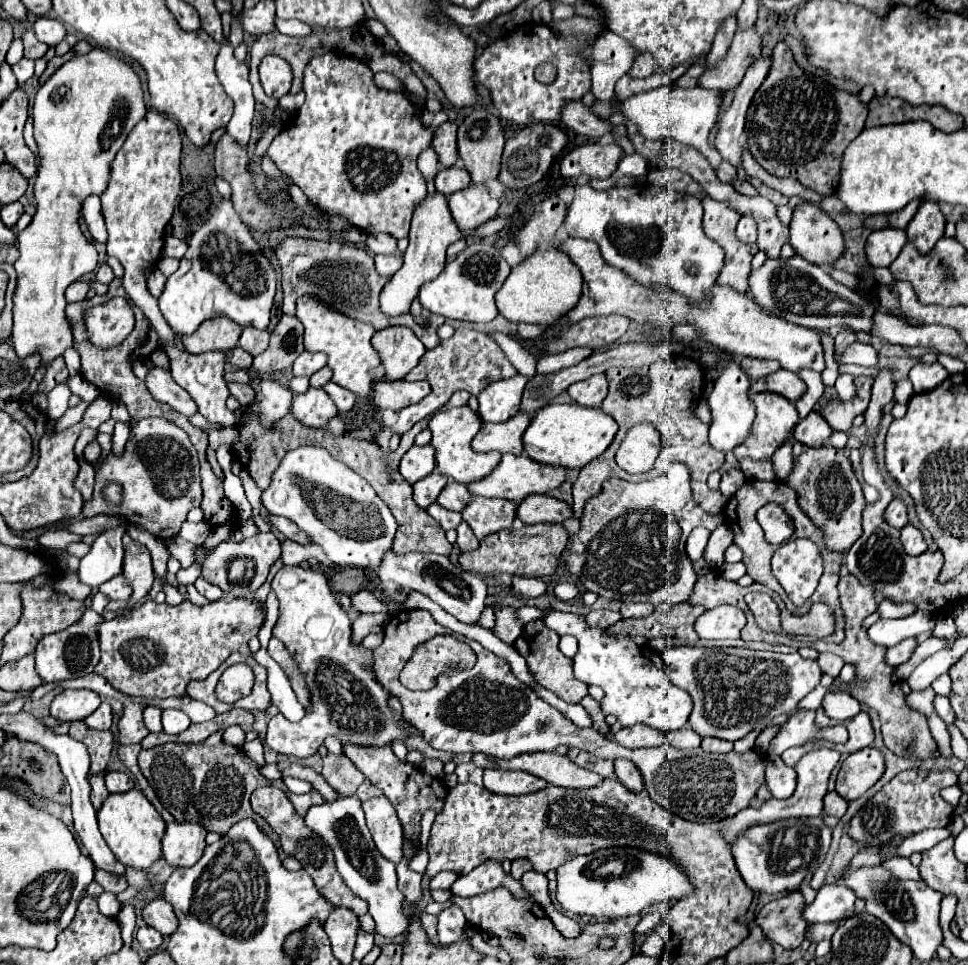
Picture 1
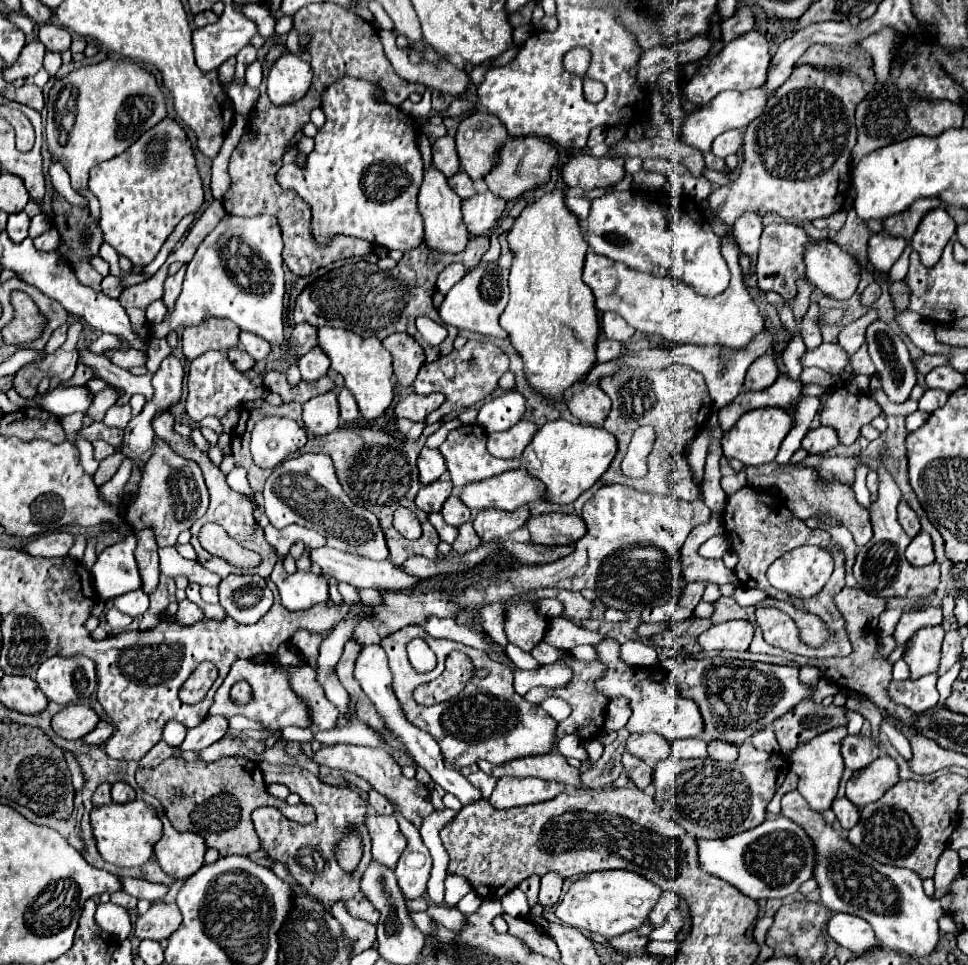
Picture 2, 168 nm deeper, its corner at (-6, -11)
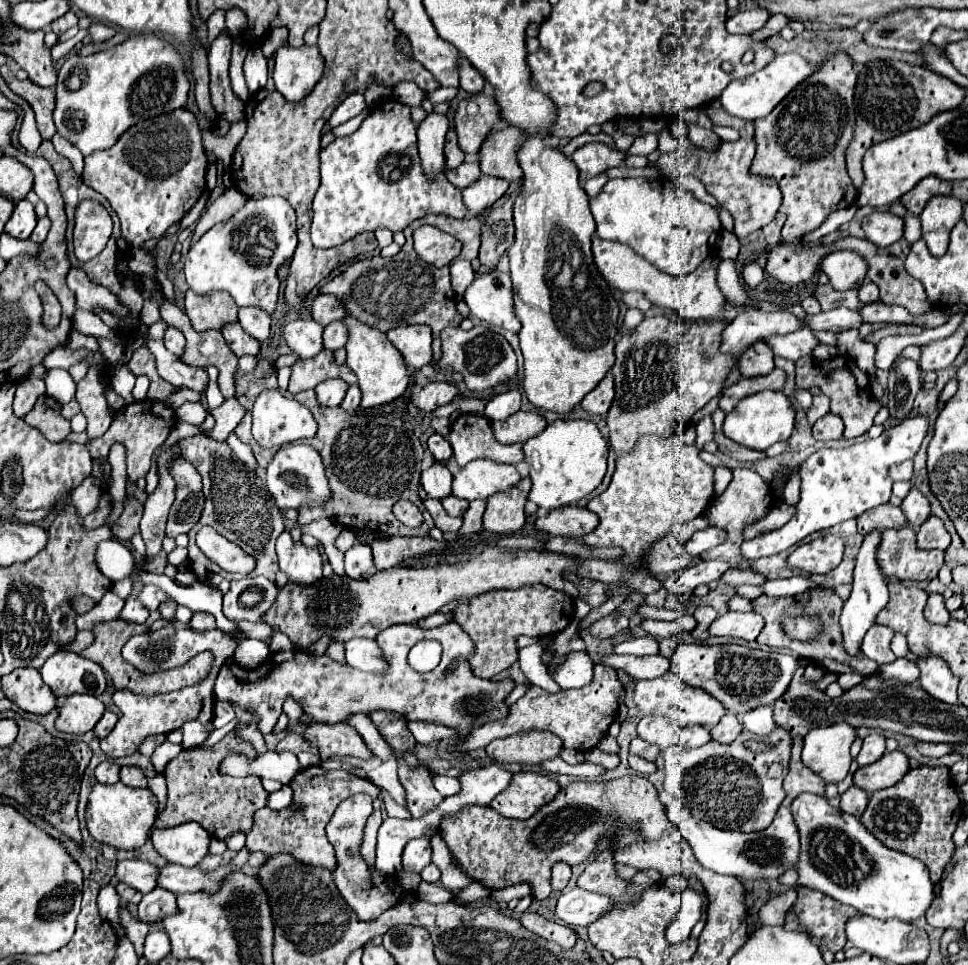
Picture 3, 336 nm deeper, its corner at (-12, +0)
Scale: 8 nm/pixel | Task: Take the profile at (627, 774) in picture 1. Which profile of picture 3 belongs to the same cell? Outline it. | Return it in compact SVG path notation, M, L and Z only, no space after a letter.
M634 738L634 740L632 740L632 744L630 744L630 754L636 754L636 756L640 756L640 758L644 758L644 760L654 762L654 760L658 758L660 750L658 750L656 746L652 746L652 744L644 742L642 738Z

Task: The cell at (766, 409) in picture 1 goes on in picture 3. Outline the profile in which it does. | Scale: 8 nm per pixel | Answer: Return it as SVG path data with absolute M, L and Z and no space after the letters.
M772 390L742 398L736 404L736 408L730 414L726 414L726 420L724 420L724 434L730 440L752 450L768 450L772 444L780 440L788 440L792 434L792 428L794 428L794 410L788 398L782 392L772 392Z

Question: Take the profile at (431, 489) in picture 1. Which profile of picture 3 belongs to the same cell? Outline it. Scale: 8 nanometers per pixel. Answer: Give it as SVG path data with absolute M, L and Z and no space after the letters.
M434 462L430 468L422 470L422 478L420 478L420 498L446 498L450 492L450 484L452 484L454 476L452 472L442 464L442 462Z

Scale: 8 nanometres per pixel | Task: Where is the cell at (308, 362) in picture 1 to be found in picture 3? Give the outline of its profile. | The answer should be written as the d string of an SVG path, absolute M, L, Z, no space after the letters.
M336 320L336 322L332 322L332 324L328 324L326 328L324 328L324 350L338 350L338 348L342 348L344 344L346 344L346 328L340 324L340 320Z

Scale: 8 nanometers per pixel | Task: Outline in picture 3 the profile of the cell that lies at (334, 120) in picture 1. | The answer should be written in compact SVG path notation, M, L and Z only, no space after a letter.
M386 98L376 104L370 114L362 120L358 132L336 138L326 148L320 150L320 174L322 182L314 198L314 220L312 220L312 244L316 248L332 248L344 244L360 232L374 232L378 228L388 228L394 234L402 232L408 224L428 214L446 214L452 218L466 218L466 208L462 204L462 194L452 186L446 176L428 180L422 174L418 146L416 146L416 126L410 118L410 108L402 106L394 98Z

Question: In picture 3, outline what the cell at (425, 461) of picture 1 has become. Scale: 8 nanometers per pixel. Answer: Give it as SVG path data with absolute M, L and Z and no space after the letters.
M432 434L428 438L428 450L432 452L432 456L438 462L444 462L444 460L448 460L452 456L452 448L450 448L448 440L444 436L440 436L440 434Z

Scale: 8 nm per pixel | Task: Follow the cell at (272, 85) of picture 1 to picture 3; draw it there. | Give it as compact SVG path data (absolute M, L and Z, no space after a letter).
M282 46L276 50L274 84L276 90L290 102L302 100L312 92L324 70L324 58L318 46Z

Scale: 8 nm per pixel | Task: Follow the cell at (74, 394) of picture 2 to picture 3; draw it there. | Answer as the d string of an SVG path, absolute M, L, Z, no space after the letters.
M60 368L48 370L44 382L46 382L46 394L52 396L54 400L58 400L60 404L66 404L66 402L74 400L76 382L68 374L68 370L60 370Z

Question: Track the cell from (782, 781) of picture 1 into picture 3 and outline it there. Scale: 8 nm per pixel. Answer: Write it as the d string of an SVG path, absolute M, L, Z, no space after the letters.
M804 792L802 796L794 798L790 810L792 810L796 826L800 830L800 844L802 844L800 860L796 864L796 870L800 876L800 880L798 880L800 886L826 892L834 900L848 904L848 906L856 908L858 912L880 918L880 920L898 918L902 922L914 922L926 914L926 910L930 908L930 904L934 900L934 884L928 876L928 868L920 860L882 846L862 826L862 822L856 816L844 814L844 812L832 808L824 796L814 796L810 792Z

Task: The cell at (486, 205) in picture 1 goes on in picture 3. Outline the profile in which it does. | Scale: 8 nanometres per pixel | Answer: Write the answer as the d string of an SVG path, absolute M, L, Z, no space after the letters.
M480 176L474 184L462 190L462 196L470 216L478 216L486 208L490 208L496 200L500 200L506 190L508 190L506 180L494 176Z

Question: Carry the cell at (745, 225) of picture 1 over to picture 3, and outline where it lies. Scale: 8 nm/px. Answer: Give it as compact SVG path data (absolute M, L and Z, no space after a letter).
M740 138L738 142L722 142L720 150L716 152L678 148L670 154L662 154L656 166L660 168L662 176L672 178L672 180L688 176L688 174L702 180L708 194L712 194L718 200L718 204L722 204L732 214L734 234L742 238L770 224L778 212L780 198L782 198L776 180L748 174L748 168L754 158L754 150L756 150L756 144L754 140L748 140L748 138Z

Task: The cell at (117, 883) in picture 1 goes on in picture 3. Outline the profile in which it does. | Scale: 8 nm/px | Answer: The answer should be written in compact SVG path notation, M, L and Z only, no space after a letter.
M120 882L120 884L116 886L116 890L118 890L122 902L126 902L126 904L138 904L138 902L142 900L142 894L140 894L138 890L130 888L128 884L122 884L122 882Z

